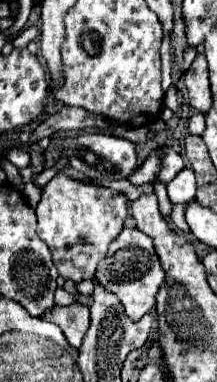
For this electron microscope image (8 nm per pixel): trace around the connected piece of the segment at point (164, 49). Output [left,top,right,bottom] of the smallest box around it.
[160,34,172,93]

